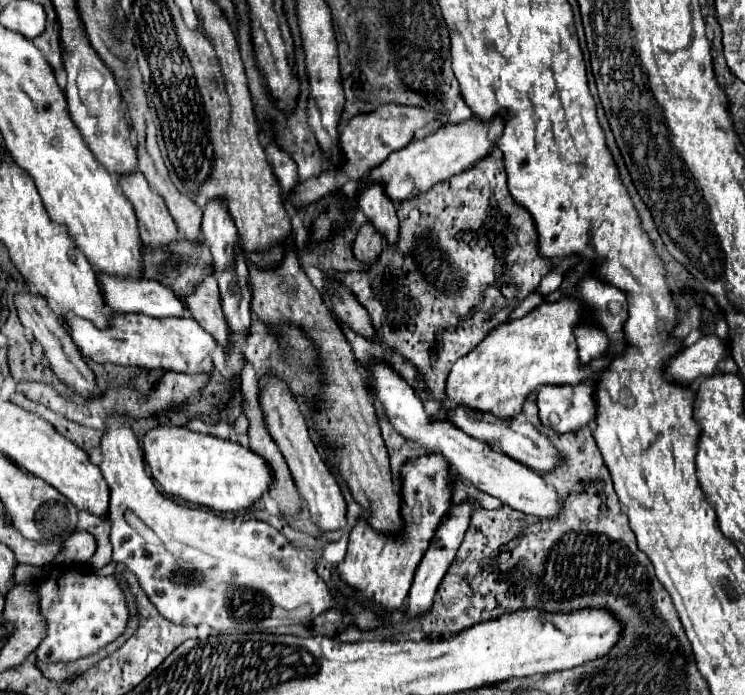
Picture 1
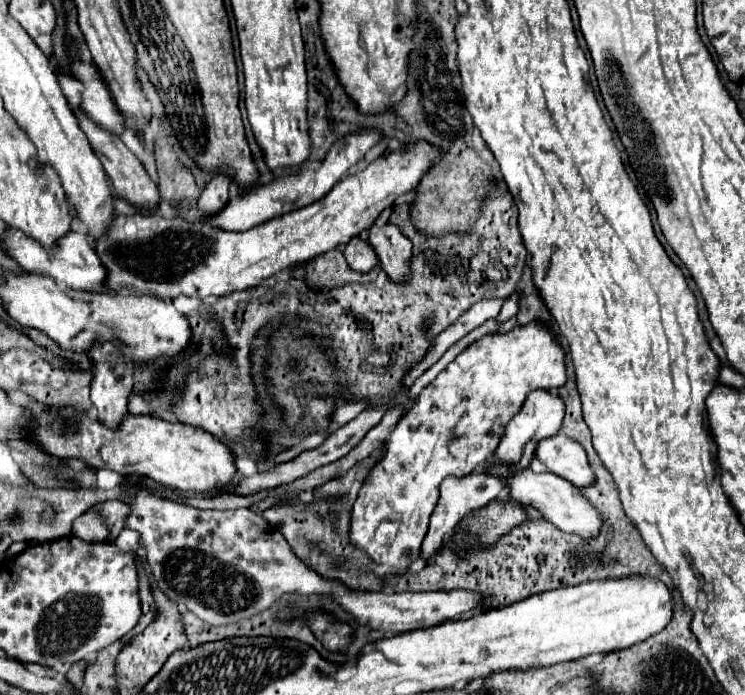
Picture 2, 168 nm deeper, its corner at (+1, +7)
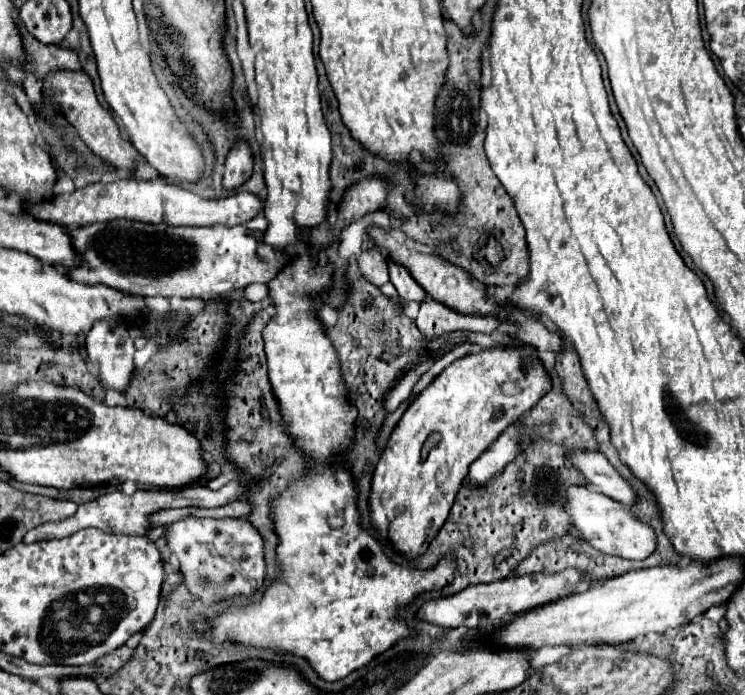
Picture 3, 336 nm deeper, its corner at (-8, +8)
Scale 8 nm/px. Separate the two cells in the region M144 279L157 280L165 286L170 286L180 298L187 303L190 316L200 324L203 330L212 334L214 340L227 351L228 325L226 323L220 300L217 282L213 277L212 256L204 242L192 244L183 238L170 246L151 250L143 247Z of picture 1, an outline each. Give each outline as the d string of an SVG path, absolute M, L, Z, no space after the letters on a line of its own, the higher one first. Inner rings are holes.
M179 238L178 242L173 242L167 247L159 247L154 250L143 247L143 259L144 279L157 280L158 283L170 286L176 294L180 295L181 299L188 296L202 279L213 273L210 249L204 242L192 244L192 242Z
M209 274L202 279L183 300L190 309L190 316L200 324L203 330L212 334L219 346L227 351L228 325L223 314L217 282L213 275Z

